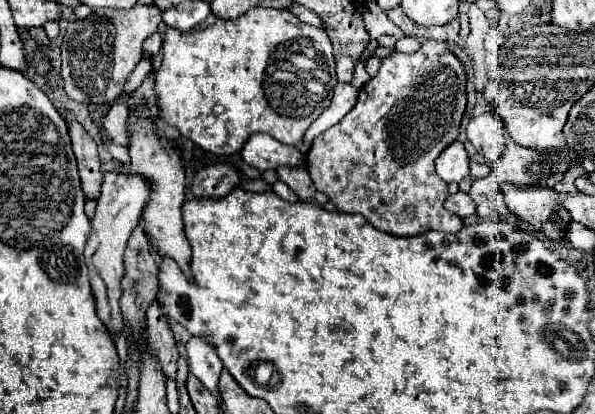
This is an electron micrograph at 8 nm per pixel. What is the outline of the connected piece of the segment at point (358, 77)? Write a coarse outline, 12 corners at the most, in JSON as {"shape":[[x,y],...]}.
{"shape":[[365,52],[355,64],[353,88],[361,86],[369,80],[369,74],[365,72]]}

